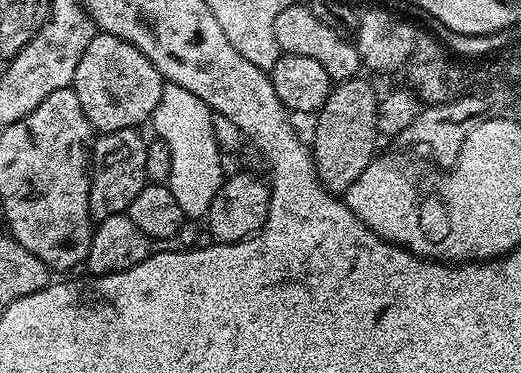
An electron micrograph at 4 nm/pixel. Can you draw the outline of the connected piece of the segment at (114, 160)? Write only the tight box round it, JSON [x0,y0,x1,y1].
[88,128,148,222]

